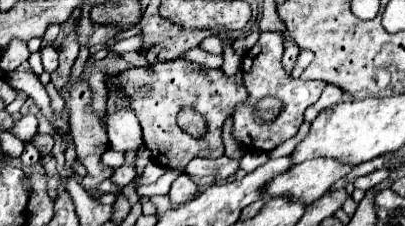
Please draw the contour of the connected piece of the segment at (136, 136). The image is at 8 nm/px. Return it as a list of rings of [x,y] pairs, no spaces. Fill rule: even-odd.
[[[112,93],[110,95],[108,105],[106,105],[106,115],[108,115],[108,141],[110,141],[110,147],[114,151],[120,151],[120,153],[124,153],[128,149],[132,149],[134,153],[138,153],[140,147],[142,147],[142,143],[144,143],[142,141],[142,127],[140,127],[138,119],[136,119],[134,111],[128,107],[128,103],[122,99],[120,93]]]

